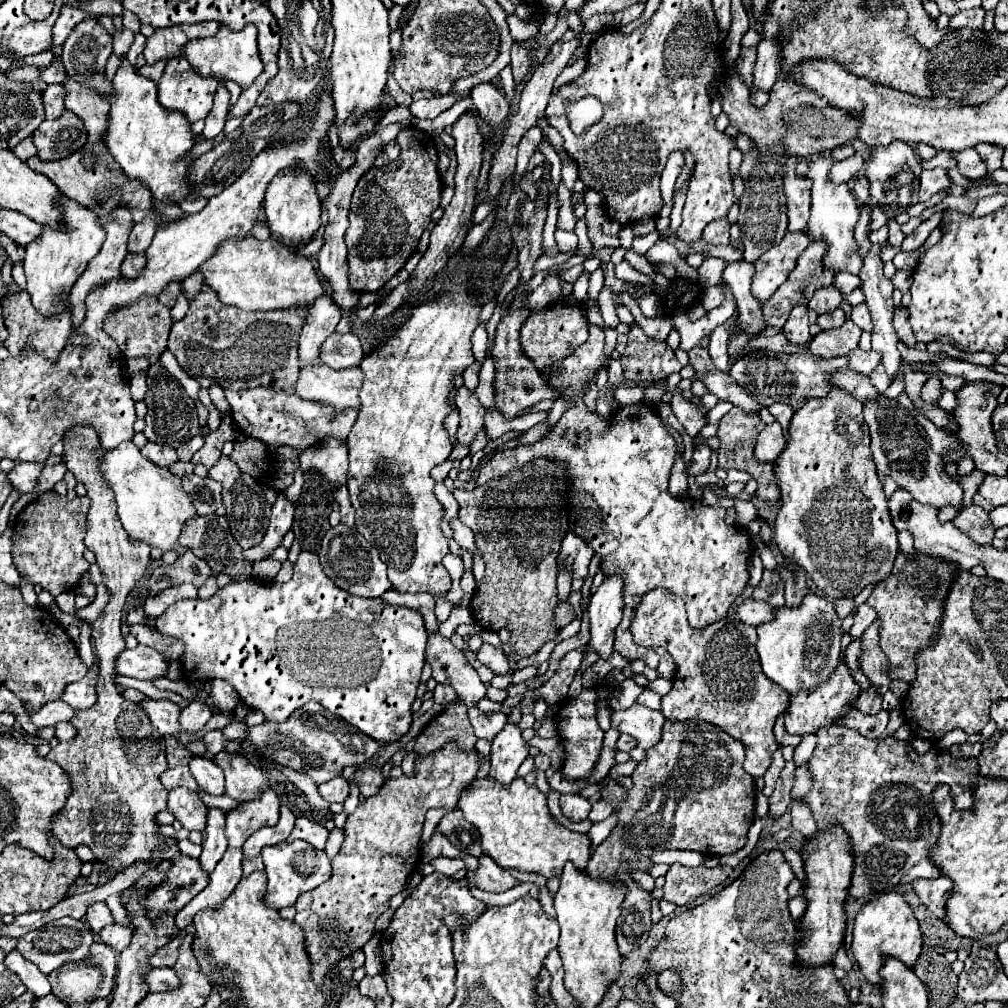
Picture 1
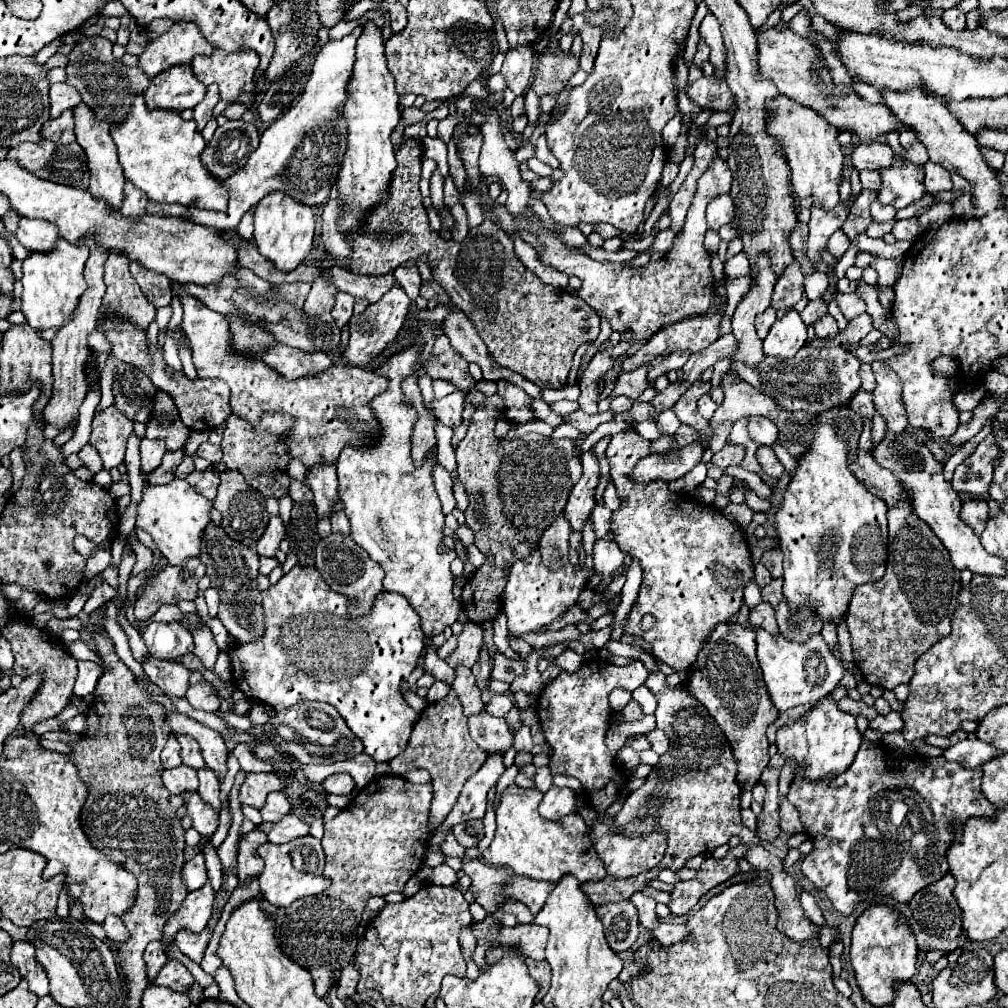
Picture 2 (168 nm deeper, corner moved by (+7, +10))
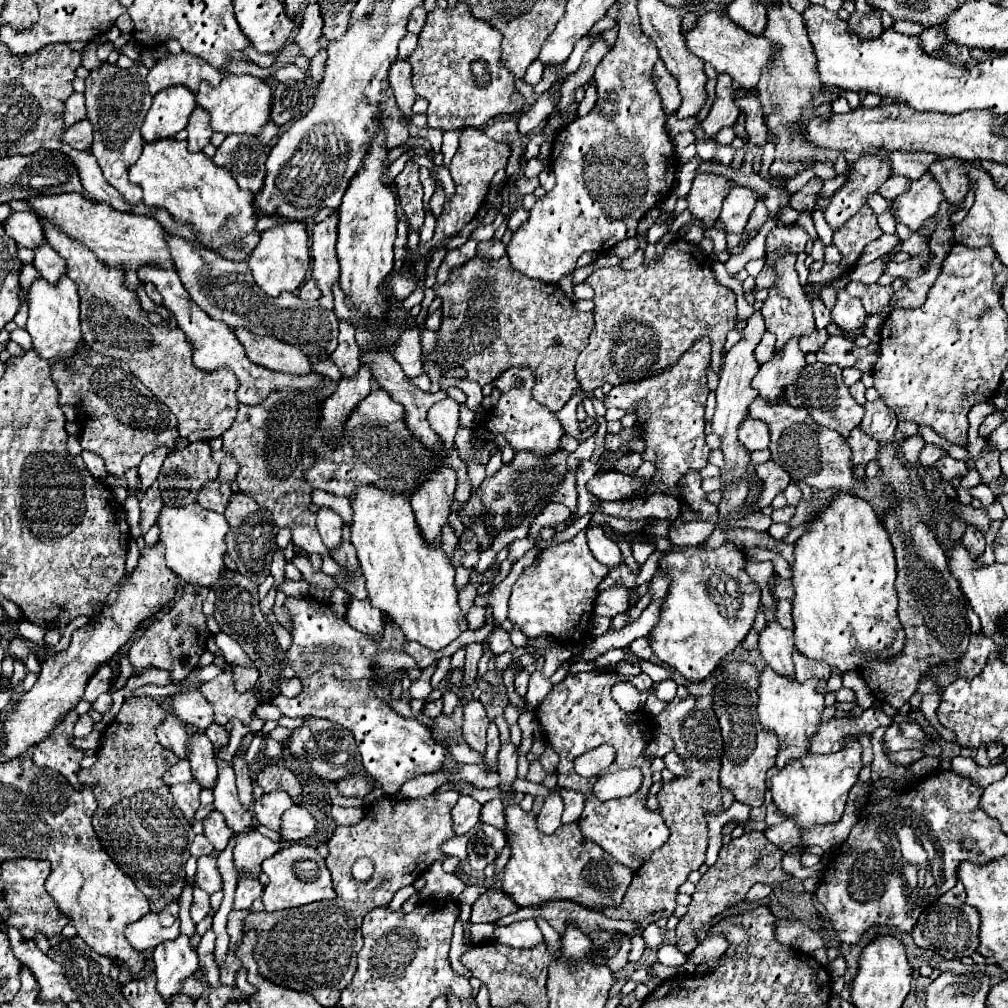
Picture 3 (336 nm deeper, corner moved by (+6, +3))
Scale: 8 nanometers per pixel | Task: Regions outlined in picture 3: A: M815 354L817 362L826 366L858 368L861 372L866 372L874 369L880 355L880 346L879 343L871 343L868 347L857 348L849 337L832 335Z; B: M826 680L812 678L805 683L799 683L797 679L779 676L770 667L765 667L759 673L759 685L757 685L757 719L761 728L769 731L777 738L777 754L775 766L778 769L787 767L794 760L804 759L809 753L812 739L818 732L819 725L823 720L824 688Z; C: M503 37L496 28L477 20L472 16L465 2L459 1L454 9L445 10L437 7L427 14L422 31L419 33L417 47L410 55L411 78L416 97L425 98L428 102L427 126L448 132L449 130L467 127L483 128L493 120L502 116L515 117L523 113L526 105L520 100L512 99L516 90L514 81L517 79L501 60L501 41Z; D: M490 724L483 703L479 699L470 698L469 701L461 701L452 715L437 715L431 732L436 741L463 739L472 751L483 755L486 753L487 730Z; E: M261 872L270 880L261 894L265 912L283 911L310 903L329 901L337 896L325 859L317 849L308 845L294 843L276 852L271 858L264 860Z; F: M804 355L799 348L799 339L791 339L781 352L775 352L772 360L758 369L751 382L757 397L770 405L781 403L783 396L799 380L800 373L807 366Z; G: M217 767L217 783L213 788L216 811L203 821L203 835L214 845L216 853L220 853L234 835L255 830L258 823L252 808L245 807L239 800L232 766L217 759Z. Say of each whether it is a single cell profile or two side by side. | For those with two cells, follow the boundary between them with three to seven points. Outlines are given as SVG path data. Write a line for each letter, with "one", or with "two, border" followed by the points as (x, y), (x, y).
A: one
B: one
C: one
D: two, border (464, 702), (460, 725), (460, 734), (463, 738)
E: one
F: one
G: two, border (216, 811), (222, 814), (224, 822), (235, 834)

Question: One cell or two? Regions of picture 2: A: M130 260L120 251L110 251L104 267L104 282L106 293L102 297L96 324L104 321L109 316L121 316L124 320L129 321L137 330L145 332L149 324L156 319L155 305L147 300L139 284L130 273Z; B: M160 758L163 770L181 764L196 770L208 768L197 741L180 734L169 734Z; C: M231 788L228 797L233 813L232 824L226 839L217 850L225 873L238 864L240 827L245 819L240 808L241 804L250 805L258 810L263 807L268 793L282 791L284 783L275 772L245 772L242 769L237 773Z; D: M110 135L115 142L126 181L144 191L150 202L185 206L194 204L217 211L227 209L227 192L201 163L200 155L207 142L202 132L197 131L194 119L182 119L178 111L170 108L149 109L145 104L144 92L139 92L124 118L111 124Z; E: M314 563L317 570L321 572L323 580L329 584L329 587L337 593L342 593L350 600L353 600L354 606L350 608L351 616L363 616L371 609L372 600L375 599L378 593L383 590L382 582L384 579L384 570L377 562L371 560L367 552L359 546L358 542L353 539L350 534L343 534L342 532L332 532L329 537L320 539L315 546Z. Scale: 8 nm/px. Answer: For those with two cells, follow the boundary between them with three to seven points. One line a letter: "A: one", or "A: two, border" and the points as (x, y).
A: one
B: two, border (176, 734), (180, 749), (182, 763)
C: two, border (246, 772), (237, 793), (237, 798), (242, 803)
D: one
E: one

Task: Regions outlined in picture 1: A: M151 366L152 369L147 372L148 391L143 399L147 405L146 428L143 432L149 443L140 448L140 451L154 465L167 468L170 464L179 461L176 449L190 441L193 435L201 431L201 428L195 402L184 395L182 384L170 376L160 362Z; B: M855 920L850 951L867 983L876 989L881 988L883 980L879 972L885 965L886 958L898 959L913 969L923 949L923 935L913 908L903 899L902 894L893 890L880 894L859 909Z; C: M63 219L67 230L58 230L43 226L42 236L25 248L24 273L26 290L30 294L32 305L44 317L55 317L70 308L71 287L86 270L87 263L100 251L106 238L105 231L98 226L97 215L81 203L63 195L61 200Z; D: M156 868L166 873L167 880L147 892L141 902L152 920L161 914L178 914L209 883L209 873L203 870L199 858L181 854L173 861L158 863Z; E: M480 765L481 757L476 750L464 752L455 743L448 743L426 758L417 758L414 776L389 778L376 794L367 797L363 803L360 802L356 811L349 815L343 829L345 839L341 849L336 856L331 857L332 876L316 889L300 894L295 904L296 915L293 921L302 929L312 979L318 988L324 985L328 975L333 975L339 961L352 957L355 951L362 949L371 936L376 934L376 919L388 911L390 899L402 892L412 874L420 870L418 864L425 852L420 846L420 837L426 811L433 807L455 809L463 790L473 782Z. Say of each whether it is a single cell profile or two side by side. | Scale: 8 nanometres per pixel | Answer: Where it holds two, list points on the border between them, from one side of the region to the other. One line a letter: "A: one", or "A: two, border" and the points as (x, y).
A: two, border (149, 442), (167, 444), (175, 450)
B: one
C: one
D: one
E: one

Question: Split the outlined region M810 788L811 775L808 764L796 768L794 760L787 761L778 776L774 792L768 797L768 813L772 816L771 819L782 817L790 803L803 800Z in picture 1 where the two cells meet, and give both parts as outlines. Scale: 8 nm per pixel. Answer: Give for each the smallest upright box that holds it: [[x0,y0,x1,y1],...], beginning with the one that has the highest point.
[[768,760,795,820],[790,764,811,802]]

